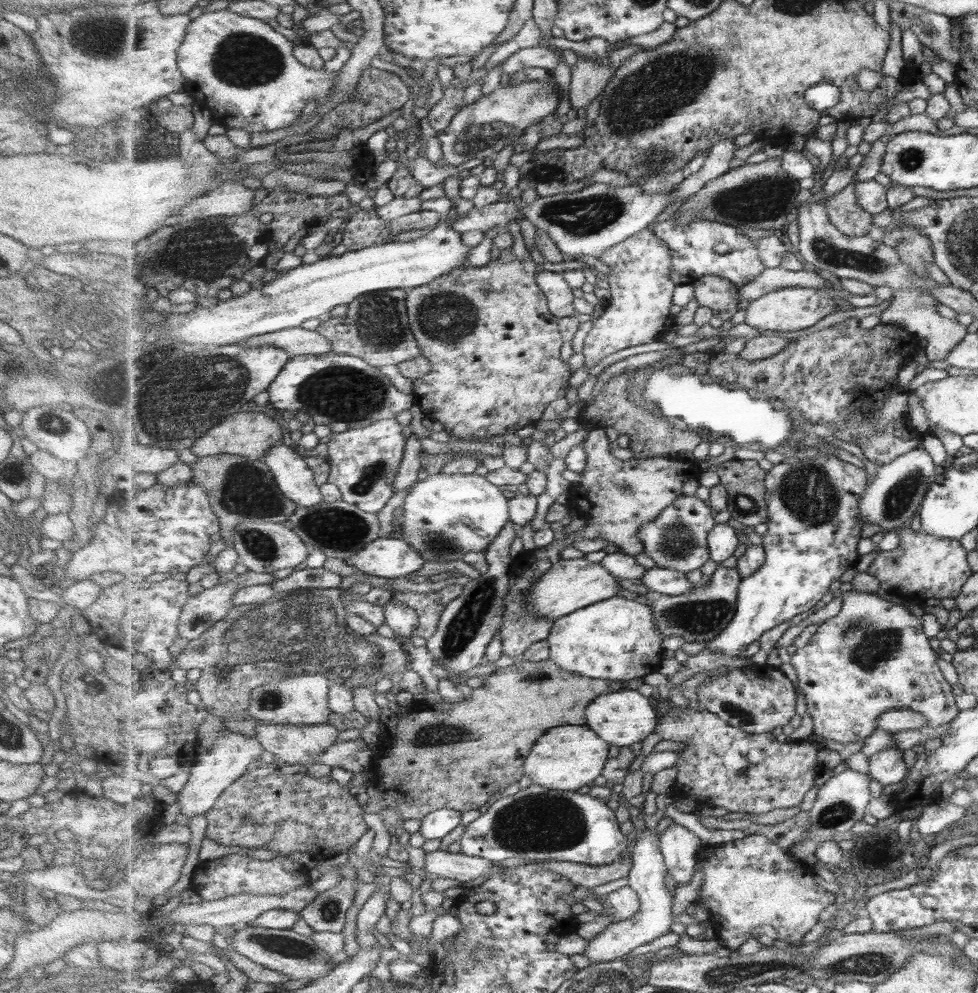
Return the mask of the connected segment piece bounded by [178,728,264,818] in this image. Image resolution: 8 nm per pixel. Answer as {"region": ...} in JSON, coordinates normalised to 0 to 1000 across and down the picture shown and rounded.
{"region":[[[231,733],[226,739],[220,745],[218,752],[206,757],[201,769],[198,769],[193,775],[193,784],[182,799],[184,818],[192,824],[203,822],[203,820],[211,821],[232,794],[253,778],[253,773],[265,765],[267,757],[269,757],[270,751],[263,741],[241,739]]]}

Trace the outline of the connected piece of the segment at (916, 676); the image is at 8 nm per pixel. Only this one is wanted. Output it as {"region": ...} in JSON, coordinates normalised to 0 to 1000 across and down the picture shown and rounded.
{"region":[[[872,594],[861,598],[859,617],[836,630],[828,647],[809,661],[808,669],[814,675],[817,695],[824,703],[824,716],[831,723],[831,737],[849,751],[853,746],[868,749],[890,742],[899,733],[898,723],[913,713],[945,719],[952,732],[976,725],[983,716],[980,702],[958,669],[958,660],[950,649],[950,640],[944,636],[942,622],[934,620],[926,608],[915,608],[897,598]]]}

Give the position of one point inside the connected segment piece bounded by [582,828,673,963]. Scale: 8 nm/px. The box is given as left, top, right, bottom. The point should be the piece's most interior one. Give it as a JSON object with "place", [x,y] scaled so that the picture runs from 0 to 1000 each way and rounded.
{"place":[662,882]}

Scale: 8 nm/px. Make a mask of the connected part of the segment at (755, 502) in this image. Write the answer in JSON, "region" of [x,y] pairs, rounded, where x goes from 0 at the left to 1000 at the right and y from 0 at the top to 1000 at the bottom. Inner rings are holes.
{"region":[[[743,463],[728,469],[728,471],[737,480],[737,488],[745,494],[745,510],[743,514],[749,523],[760,529],[774,530],[785,525],[786,514],[784,508],[784,488],[782,487],[785,474],[780,473],[774,466],[774,463]]]}

